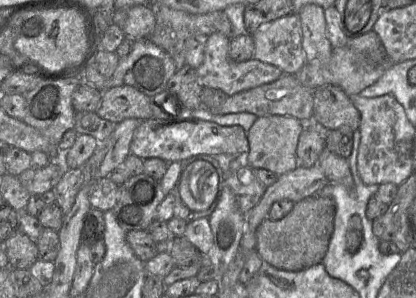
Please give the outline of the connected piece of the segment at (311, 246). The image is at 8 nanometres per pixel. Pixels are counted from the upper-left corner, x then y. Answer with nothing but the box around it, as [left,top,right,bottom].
[256,195,334,272]

